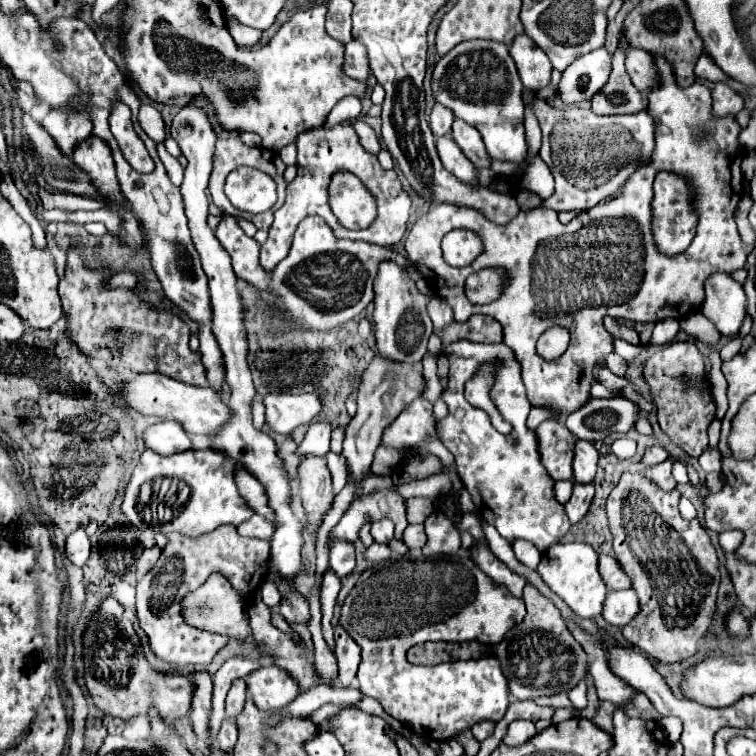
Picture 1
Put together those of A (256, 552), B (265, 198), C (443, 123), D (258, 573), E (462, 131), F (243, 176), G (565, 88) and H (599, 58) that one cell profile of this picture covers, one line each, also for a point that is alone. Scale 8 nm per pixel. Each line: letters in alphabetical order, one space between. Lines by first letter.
A D
B F
C
E
G H

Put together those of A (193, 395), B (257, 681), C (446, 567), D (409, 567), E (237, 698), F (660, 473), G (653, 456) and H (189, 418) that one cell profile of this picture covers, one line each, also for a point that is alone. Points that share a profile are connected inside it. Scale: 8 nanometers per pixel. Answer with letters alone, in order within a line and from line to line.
A H
B
C D
E
F
G

